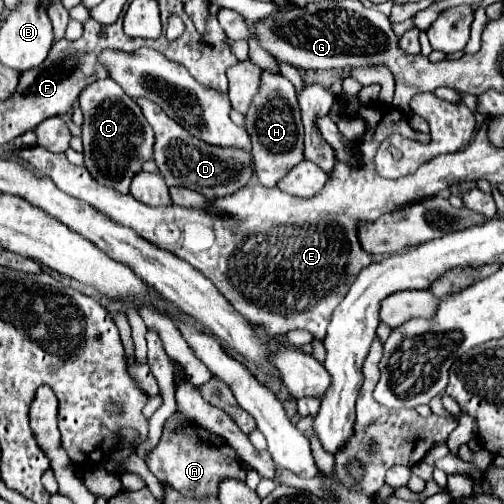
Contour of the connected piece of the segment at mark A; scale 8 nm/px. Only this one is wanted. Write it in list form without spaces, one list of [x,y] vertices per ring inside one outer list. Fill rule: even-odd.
[[[189,423],[183,429],[163,431],[161,443],[147,457],[149,471],[155,477],[159,477],[161,483],[165,483],[167,487],[171,487],[175,491],[181,491],[181,495],[195,497],[195,499],[217,497],[221,479],[245,481],[245,469],[241,467],[241,459],[237,457],[237,453],[229,447],[225,447],[225,449],[209,447],[201,439],[201,433],[205,433],[205,431],[199,427],[191,427]]]

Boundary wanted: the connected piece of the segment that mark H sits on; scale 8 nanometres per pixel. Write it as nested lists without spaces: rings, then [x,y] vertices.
[[[263,71],[261,91],[253,99],[247,115],[245,115],[245,129],[251,137],[253,145],[253,161],[255,173],[263,187],[277,187],[279,179],[291,171],[291,167],[299,165],[303,157],[303,123],[299,113],[299,103],[295,97],[295,89],[289,79],[283,75],[271,75]]]

